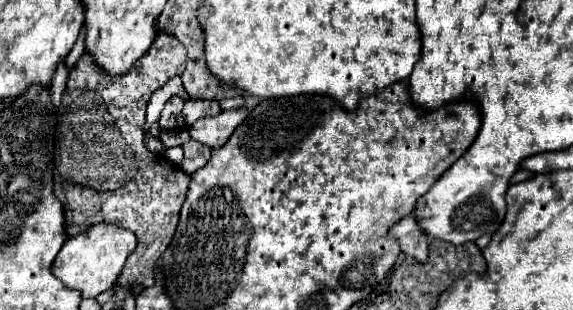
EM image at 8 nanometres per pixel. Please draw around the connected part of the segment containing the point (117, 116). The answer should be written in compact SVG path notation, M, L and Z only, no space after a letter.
M158 33L148 53L134 65L132 73L124 77L104 77L98 73L96 65L88 61L88 57L80 57L76 67L70 71L68 87L62 95L62 105L58 107L56 121L56 179L54 193L64 203L66 209L66 237L76 237L86 231L86 227L96 223L110 223L132 231L138 237L136 251L128 257L118 283L132 281L142 287L154 285L154 267L160 259L160 253L172 241L176 231L180 207L186 199L190 175L186 175L178 165L168 163L162 155L150 153L144 143L144 119L146 105L150 95L160 89L170 77L182 75L186 69L186 47L172 35Z

